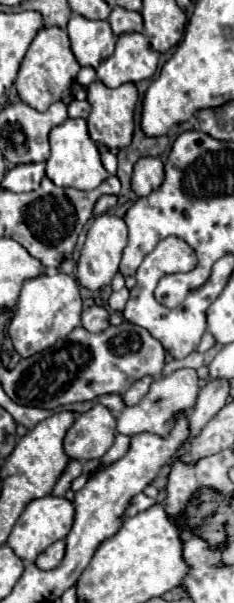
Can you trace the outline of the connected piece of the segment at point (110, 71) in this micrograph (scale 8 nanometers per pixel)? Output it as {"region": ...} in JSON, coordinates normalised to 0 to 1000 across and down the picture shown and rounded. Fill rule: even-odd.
{"region":[[[517,56],[491,86],[423,106],[415,129],[457,146],[509,146],[543,136],[628,133],[671,116],[679,86],[637,76],[637,63],[611,56]]]}

